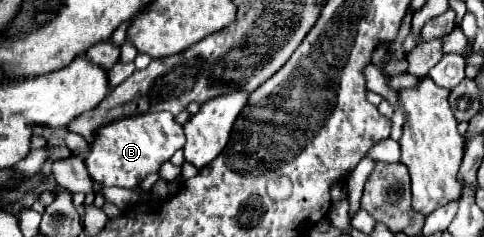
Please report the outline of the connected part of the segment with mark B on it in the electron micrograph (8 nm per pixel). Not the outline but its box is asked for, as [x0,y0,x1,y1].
[85,112,185,188]

